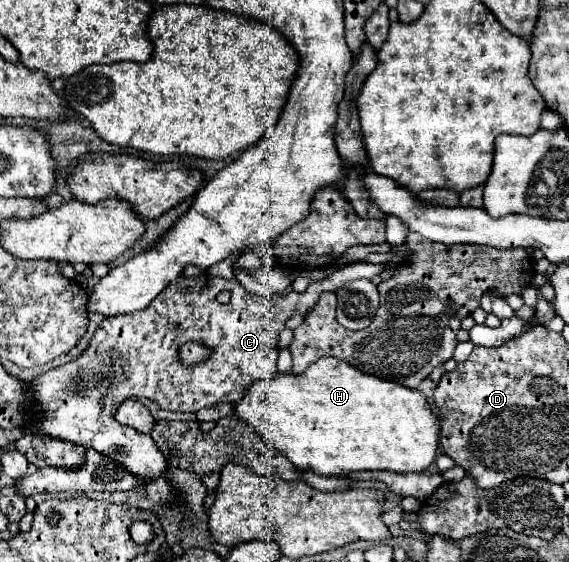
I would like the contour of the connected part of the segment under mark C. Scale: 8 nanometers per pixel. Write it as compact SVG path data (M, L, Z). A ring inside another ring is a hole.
M358 261L334 269L322 281L310 283L304 293L290 291L288 295L276 297L248 293L234 279L212 277L210 287L208 275L180 275L146 309L106 317L80 357L46 371L28 383L36 415L28 425L24 425L24 433L40 433L44 437L58 437L74 445L92 447L98 453L120 461L128 471L144 479L152 501L168 505L176 493L164 479L166 459L150 437L132 427L120 425L114 419L122 401L130 397L144 397L166 411L192 413L218 403L238 403L252 381L276 375L278 333L294 311L306 315L312 305L316 305L320 293L338 291L340 285L348 281L362 277L372 279L378 273L382 273L382 265ZM220 291L232 293L228 303L216 301ZM190 341L206 345L210 349L210 357L186 367L178 355L180 347Z

